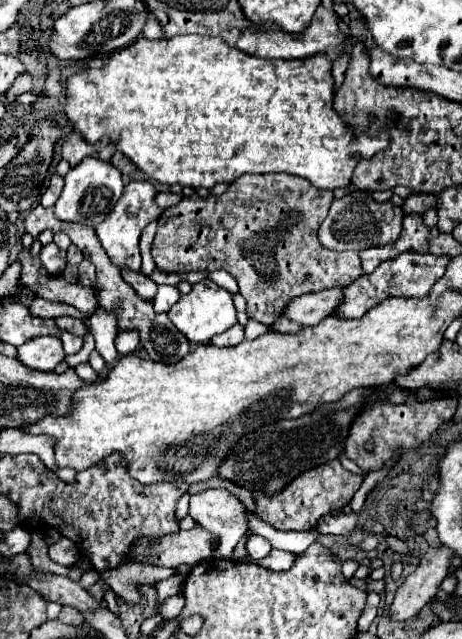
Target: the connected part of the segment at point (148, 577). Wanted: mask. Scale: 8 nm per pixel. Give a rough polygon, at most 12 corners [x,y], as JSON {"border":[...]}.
{"border":[[133,562],[99,572],[129,605],[139,603],[138,584],[173,576],[176,568]]}

